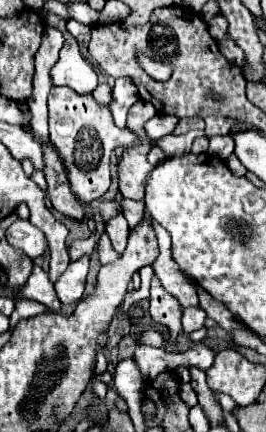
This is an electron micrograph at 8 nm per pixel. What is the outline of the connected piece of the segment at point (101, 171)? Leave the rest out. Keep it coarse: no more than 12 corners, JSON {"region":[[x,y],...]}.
{"region":[[54,86],[50,140],[72,194],[90,204],[111,183],[118,128],[90,94]]}

